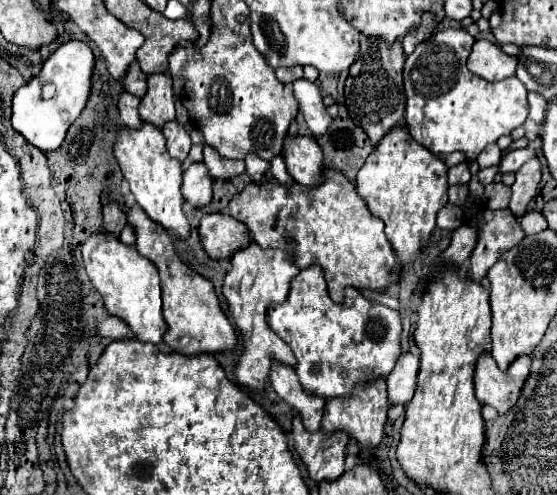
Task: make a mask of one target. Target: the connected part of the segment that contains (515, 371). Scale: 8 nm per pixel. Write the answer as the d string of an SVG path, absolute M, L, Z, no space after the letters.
M483 351L475 365L475 397L481 403L495 407L499 413L507 413L529 375L531 359L527 355L519 355L505 371L497 367L493 357Z

